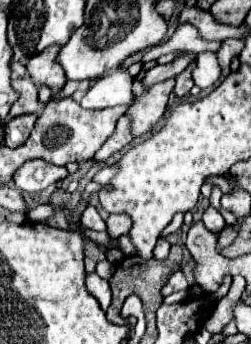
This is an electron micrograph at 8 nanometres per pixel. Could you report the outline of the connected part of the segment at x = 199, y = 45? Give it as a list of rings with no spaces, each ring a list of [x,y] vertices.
[[[180,25],[174,33],[174,37],[170,37],[166,43],[162,45],[156,45],[152,49],[148,49],[144,55],[142,55],[142,63],[148,63],[148,61],[154,61],[158,59],[160,55],[166,55],[166,53],[172,53],[172,51],[180,51],[180,53],[204,53],[204,51],[212,51],[212,53],[218,53],[218,49],[222,47],[222,43],[212,43],[212,41],[204,41],[198,37],[198,31],[194,25]]]

